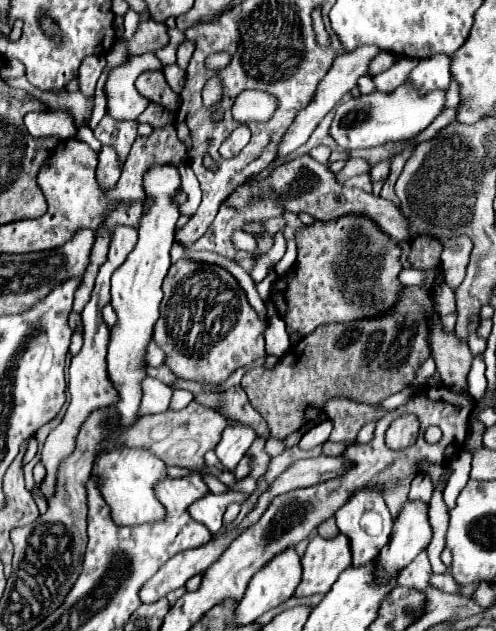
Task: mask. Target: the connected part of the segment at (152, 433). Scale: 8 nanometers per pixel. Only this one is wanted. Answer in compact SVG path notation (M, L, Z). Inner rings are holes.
M192 401L188 407L184 407L180 411L164 411L160 415L150 415L150 419L140 419L134 427L114 433L110 437L110 443L122 443L128 447L146 447L156 457L160 457L166 465L186 467L190 471L200 473L212 493L224 493L224 491L228 491L226 485L222 485L214 475L204 471L204 467L206 467L204 453L218 445L222 429L224 429L224 415L218 409Z

